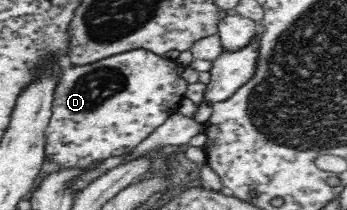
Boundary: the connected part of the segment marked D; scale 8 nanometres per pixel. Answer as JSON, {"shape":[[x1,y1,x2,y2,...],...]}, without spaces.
{"shape":[[144,48,128,50,88,66,65,63,55,88,52,116,45,131,45,156,59,168,88,170,110,157,126,156,158,126,176,113,185,98,188,83,182,77,185,66]]}

